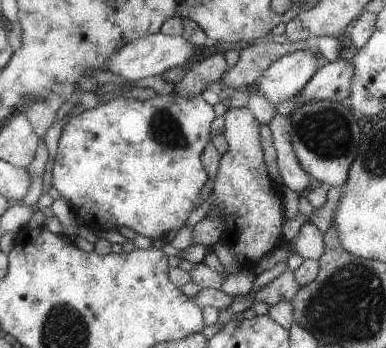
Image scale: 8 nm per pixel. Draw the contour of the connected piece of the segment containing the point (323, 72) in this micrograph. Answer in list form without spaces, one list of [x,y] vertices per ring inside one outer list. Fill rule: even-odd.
[[[334,60],[334,62],[322,62],[316,74],[310,78],[310,82],[302,88],[298,96],[292,100],[304,100],[304,102],[348,102],[348,96],[352,92],[352,76],[354,76],[354,64],[348,60]]]

